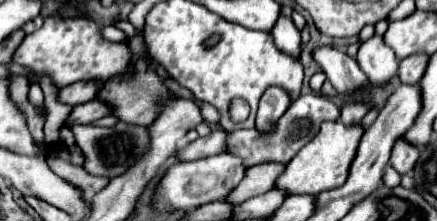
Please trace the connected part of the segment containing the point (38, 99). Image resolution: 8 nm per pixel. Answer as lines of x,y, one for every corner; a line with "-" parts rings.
30,84
28,99
33,105
36,105
36,107
38,107
39,109
44,106
44,94
38,84

